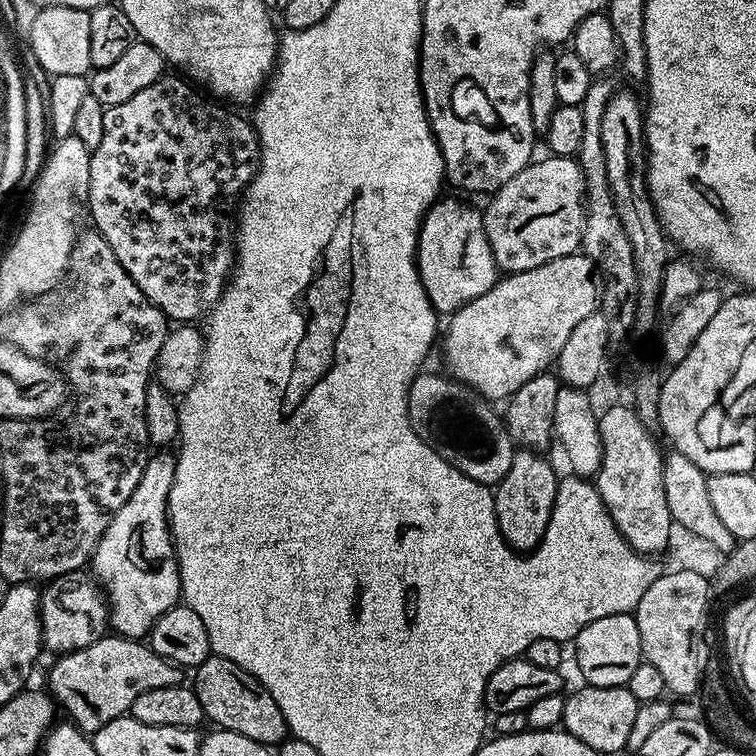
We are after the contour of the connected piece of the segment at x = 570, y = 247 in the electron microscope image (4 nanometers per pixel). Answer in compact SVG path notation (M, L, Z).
M545 155L545 160L533 159L521 172L491 197L488 209L483 209L485 231L492 246L496 265L505 273L534 270L554 258L575 256L584 242L584 223L588 218L588 182L579 163L571 156Z

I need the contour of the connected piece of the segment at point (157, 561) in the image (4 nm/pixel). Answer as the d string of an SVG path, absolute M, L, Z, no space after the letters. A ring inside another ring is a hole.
M168 450L160 451L164 452L149 455L143 478L126 506L106 526L90 561L91 575L110 605L111 627L129 638L147 637L156 619L177 607L181 599L180 567L168 527L168 495L174 486L177 457Z

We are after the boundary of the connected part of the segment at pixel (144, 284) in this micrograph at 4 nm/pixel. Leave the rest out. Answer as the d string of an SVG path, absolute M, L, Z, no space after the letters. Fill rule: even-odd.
M171 74L160 77L158 82L146 86L146 90L138 90L134 98L127 102L122 102L118 106L110 106L104 109L102 118L102 142L98 142L96 148L91 149L90 158L90 190L88 191L88 210L90 220L93 220L95 231L101 232L110 242L110 250L114 254L128 274L134 278L134 282L139 289L172 322L196 322L199 316L207 317L216 303L222 298L224 289L230 283L230 277L234 271L234 241L236 239L237 221L228 217L228 212L224 209L224 192L239 193L245 186L251 184L256 176L257 169L254 167L254 145L258 137L256 129L252 127L247 119L235 116L232 112L227 112L219 103L211 99L203 100L199 96L201 93L187 79L179 78L175 80Z

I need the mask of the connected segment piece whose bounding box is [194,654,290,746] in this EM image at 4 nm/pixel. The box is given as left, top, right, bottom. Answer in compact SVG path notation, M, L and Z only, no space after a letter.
M209 654L196 665L194 675L198 702L202 702L205 717L213 720L216 728L246 734L246 738L254 738L254 742L269 746L279 746L289 738L288 723L286 718L282 718L282 710L278 710L278 702L274 702L271 694L251 674L230 662L230 658Z

